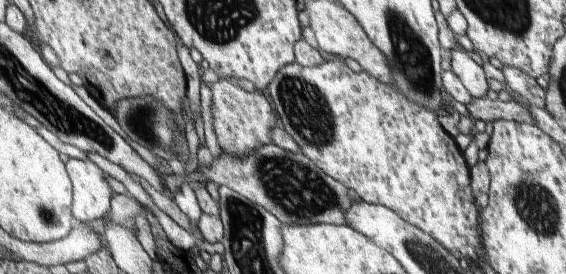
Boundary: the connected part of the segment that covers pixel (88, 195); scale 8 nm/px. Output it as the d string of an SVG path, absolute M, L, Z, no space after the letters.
M68 158L68 170L74 184L74 214L81 223L103 221L110 213L111 201L116 193L111 190L103 172L91 160Z

